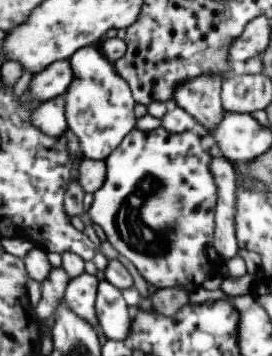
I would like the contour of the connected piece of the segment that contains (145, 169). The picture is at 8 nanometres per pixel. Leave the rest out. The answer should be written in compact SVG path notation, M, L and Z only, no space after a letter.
M162 125L157 129L149 131L141 131L139 128L136 128L123 141L122 145L105 160L105 163L108 164L108 179L105 181L104 187L101 187L99 191L93 194L94 200L90 205L89 215L92 222L103 229L106 235L107 245L115 253L119 253L130 260L144 281L156 289L177 287L177 285L184 287L185 283L189 283L197 275L197 271L203 271L205 275L209 276L218 274L223 264L223 256L215 247L215 207L217 207L217 199L220 198L220 195L219 188L217 188L216 173L212 171L213 149L209 146L206 139L200 139L199 135L195 135L195 133L189 131L173 134L167 131Z

